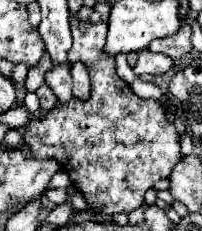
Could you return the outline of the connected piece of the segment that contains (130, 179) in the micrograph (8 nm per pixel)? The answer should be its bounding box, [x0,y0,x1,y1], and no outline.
[24,16,180,214]

